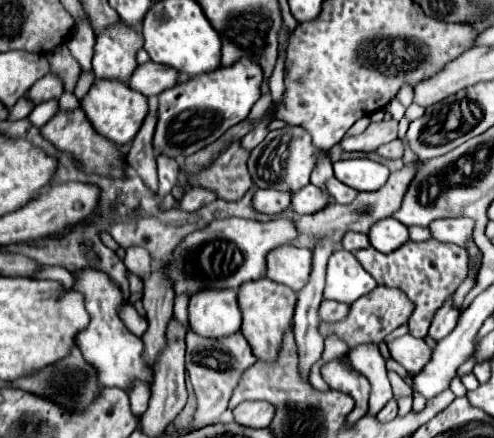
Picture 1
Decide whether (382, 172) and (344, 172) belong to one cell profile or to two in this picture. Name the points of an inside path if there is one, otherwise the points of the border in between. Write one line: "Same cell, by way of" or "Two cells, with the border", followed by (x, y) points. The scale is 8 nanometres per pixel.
Same cell, by way of (362, 166)

